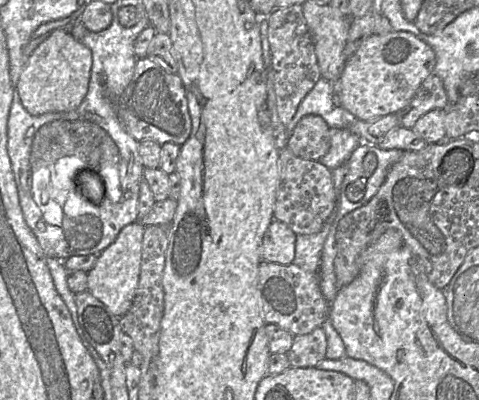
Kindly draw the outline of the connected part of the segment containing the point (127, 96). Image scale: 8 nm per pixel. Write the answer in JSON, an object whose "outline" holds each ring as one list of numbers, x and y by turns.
{"outline":[[147,57,137,60,132,80,119,96,115,104,115,110,125,130,139,142,153,140,161,145,175,143,181,146,189,139,192,133,192,119,186,90,180,76,178,73,168,73,159,64]]}

